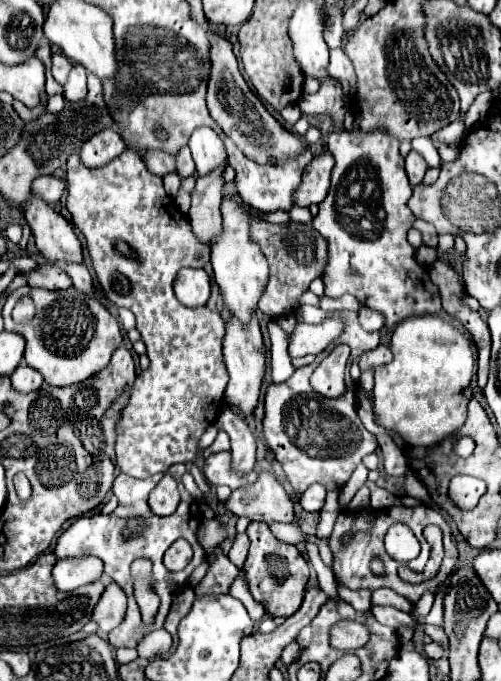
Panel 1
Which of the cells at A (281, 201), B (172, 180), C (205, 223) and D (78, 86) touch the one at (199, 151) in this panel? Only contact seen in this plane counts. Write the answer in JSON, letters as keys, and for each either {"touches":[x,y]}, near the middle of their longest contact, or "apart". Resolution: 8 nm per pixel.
{"A":{"touches":[224,146]},"B":"apart","C":{"touches":[211,169]},"D":"apart"}

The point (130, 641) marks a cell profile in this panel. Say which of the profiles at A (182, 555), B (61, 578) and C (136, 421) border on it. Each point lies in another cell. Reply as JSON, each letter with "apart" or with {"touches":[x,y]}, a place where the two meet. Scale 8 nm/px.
{"A":{"touches":[188,562]},"B":{"touches":[86,554]},"C":{"touches":[139,478]}}

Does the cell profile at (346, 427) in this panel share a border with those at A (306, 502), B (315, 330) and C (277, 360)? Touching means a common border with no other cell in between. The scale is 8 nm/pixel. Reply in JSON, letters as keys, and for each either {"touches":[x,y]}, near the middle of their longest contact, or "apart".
{"A":{"touches":[313,483]},"B":{"touches":[339,336]},"C":{"touches":[286,380]}}

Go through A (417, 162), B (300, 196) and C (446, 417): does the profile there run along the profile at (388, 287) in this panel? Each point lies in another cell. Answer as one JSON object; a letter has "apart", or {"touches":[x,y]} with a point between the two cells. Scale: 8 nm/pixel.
{"A":{"touches":[406,173]},"B":{"touches":[330,176]},"C":{"touches":[412,316]}}

